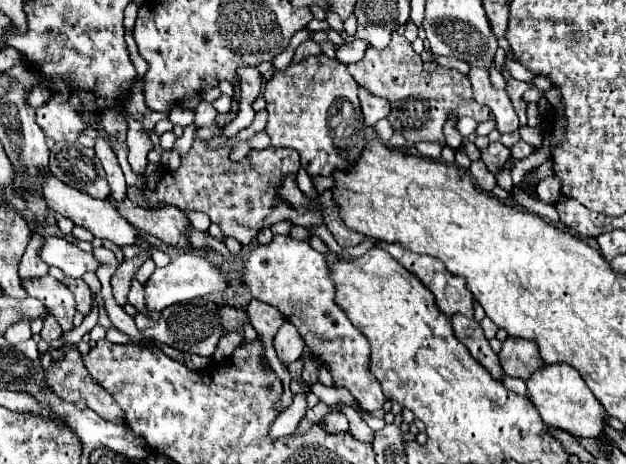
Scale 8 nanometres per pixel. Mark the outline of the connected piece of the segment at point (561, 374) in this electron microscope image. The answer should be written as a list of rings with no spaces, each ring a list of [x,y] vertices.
[[[546,364],[532,372],[526,380],[526,396],[536,406],[540,418],[556,428],[578,438],[596,438],[604,430],[604,408],[598,404],[596,396],[588,390],[578,372],[568,364]]]

